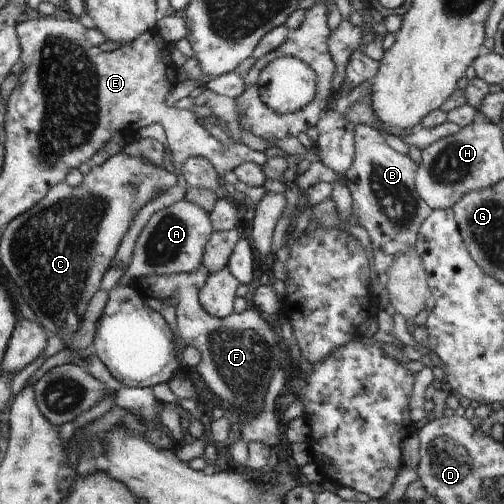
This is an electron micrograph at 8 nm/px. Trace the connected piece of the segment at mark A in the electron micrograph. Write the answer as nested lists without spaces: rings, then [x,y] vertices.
[[[186,198],[156,211],[140,232],[134,246],[132,261],[117,285],[131,286],[130,280],[140,276],[194,272],[202,262],[204,246],[215,229],[209,213]]]

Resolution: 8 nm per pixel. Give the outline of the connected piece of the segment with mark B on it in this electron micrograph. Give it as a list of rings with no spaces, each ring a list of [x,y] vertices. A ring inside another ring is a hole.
[[[366,124],[354,126],[355,153],[350,168],[343,174],[342,180],[346,188],[350,190],[352,197],[351,214],[358,220],[358,226],[362,226],[368,232],[371,239],[371,246],[374,254],[374,270],[384,279],[386,270],[394,264],[394,258],[400,252],[406,252],[415,248],[419,228],[433,209],[420,198],[416,192],[415,180],[417,164],[412,161],[407,153],[399,153],[392,150],[386,140],[384,133]]]

